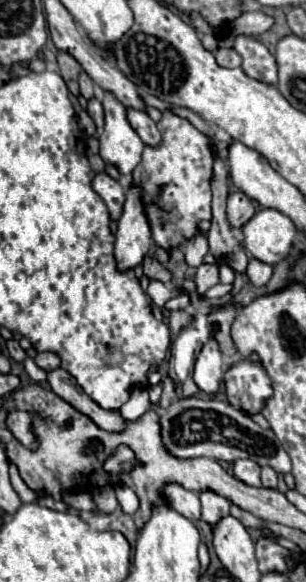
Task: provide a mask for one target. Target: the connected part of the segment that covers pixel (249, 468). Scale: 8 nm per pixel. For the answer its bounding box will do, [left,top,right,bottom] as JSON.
[233,460,261,486]

